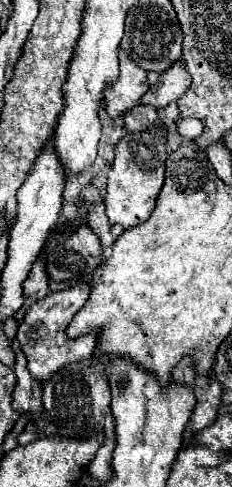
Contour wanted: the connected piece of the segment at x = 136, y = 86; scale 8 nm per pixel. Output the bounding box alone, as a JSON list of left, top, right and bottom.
[105,49,149,119]

